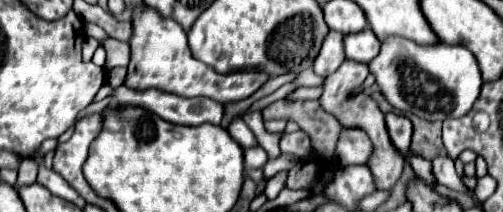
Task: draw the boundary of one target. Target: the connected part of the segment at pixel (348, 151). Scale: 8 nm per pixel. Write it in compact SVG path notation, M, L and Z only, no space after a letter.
M343 129L339 135L335 161L341 165L367 163L373 153L373 143L363 129Z

